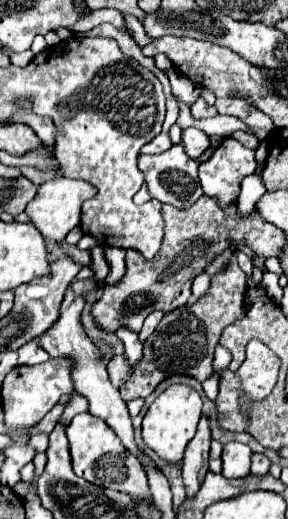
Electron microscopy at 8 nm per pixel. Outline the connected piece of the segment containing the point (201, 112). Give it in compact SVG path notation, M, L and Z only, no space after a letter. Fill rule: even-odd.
M199 98L193 106L191 106L191 114L197 118L197 120L203 120L203 118L211 118L215 116L215 108L213 106L207 106L203 98Z

